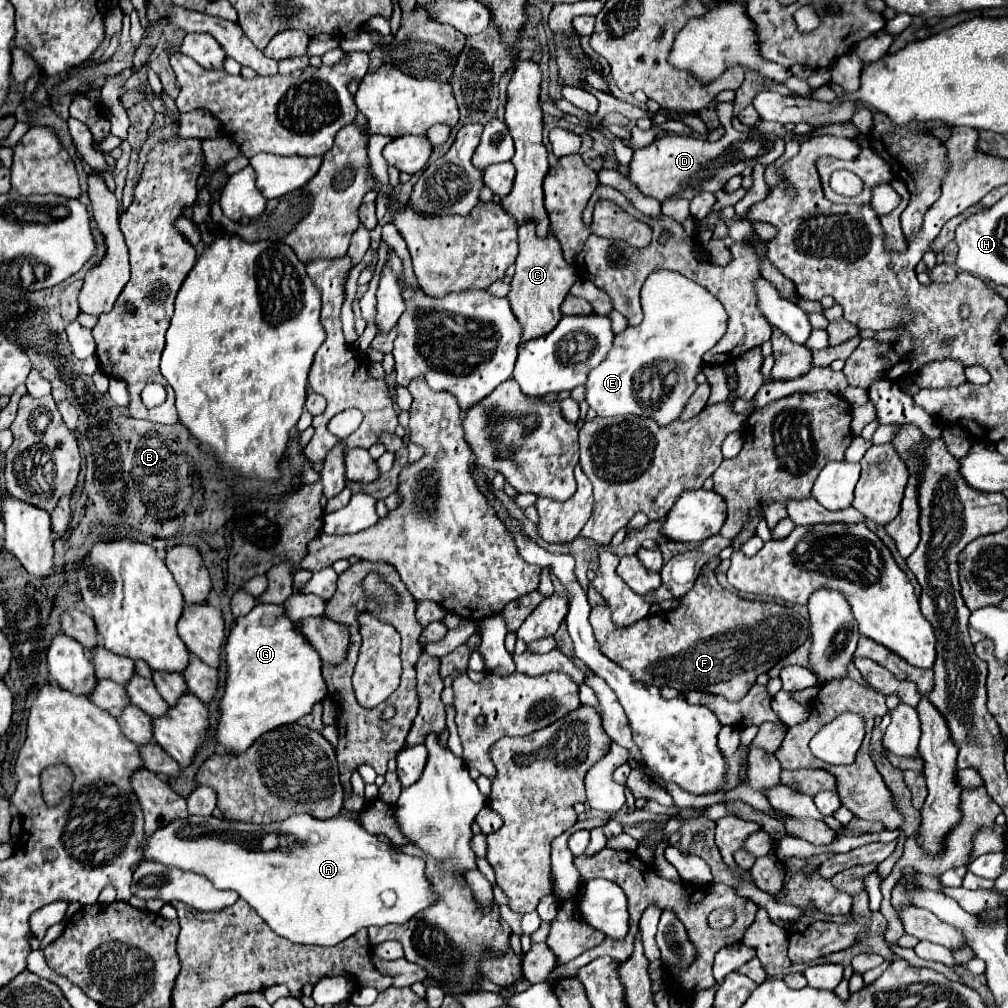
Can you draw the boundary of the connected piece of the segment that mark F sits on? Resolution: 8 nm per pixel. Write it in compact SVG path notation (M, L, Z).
M704 571L698 575L692 591L684 595L684 601L678 609L660 613L660 615L648 615L640 619L638 623L630 627L616 627L610 621L610 609L606 605L592 607L590 623L596 635L596 641L600 645L600 651L620 667L624 667L632 679L642 681L646 685L656 687L674 687L680 693L686 693L690 689L722 695L728 701L738 701L754 683L760 673L766 673L774 663L778 663L782 657L786 657L790 651L800 647L806 641L808 625L806 619L792 607L784 603L764 603L764 601L748 601L738 597L732 591L726 591L712 571Z

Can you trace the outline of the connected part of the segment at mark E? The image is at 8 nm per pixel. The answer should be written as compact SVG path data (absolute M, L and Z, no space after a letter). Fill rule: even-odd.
M674 271L652 273L642 287L642 309L644 321L636 327L628 327L624 333L614 337L614 347L606 359L590 371L586 381L586 401L600 417L614 415L642 415L650 417L660 427L674 423L684 411L690 395L696 391L696 375L702 371L702 355L716 345L726 331L726 311L722 303L712 297L702 285L686 279ZM672 359L678 371L678 383L670 397L658 407L642 407L636 399L634 377L654 361Z

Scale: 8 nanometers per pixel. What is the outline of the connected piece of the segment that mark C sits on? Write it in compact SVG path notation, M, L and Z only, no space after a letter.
M526 223L518 229L518 245L520 253L516 257L516 273L510 283L508 301L512 307L512 313L516 315L520 327L522 327L522 343L528 339L536 339L540 335L548 335L556 323L562 319L560 305L564 297L568 295L570 287L578 279L572 265L568 265L562 257L560 245L554 237L538 239L534 233L534 223Z

